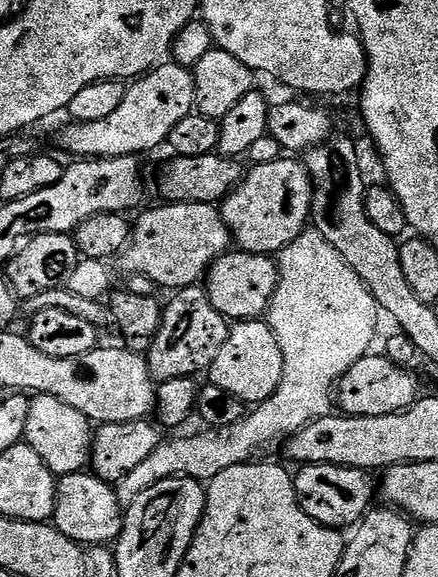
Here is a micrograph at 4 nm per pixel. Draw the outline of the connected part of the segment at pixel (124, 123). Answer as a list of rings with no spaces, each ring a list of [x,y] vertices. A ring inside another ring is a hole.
[[[163,62],[157,68],[137,77],[127,87],[124,102],[108,118],[100,122],[67,123],[62,132],[62,148],[74,158],[99,156],[136,156],[150,152],[169,141],[172,130],[196,108],[196,86],[191,69],[173,62]]]

